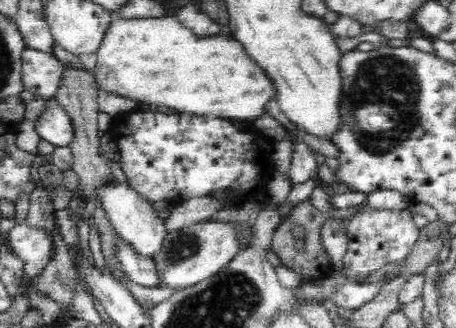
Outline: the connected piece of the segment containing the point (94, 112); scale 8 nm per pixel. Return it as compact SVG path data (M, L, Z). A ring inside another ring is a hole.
M66 67L64 77L61 80L59 89L56 91L55 99L58 104L64 108L72 119L74 135L72 143L66 148L72 153L72 170L76 172L79 178L79 186L77 195L86 196L89 200L96 200L96 186L102 181L116 181L112 174L111 168L108 166L108 160L100 156L100 138L101 133L98 130L98 97L96 97L96 81L95 77L89 72L82 72L76 68Z

